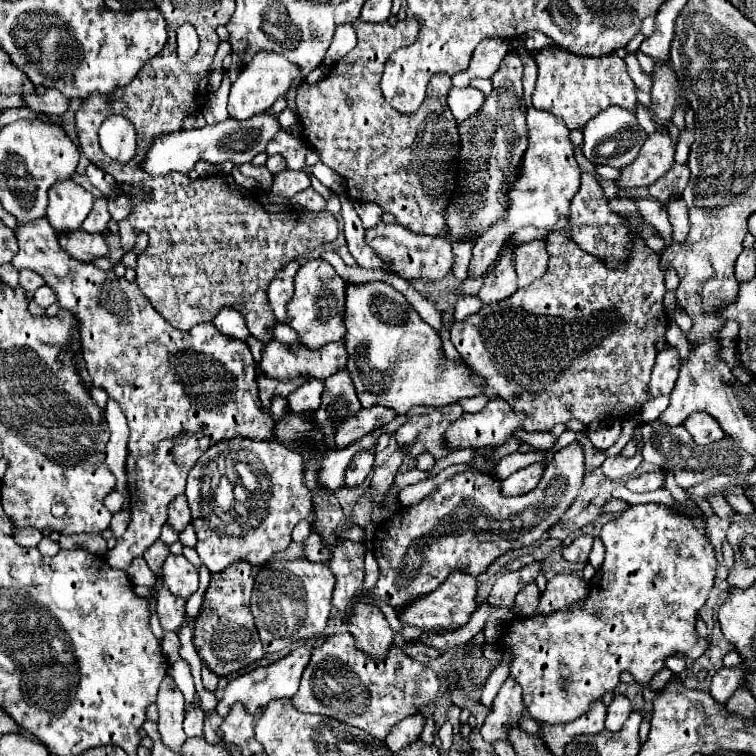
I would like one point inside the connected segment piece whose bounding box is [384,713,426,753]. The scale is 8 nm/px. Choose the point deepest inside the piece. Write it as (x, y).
(406, 731)

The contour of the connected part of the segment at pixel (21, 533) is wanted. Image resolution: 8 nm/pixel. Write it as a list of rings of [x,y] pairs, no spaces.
[[[24,527],[24,529],[18,529],[14,533],[18,545],[24,545],[24,547],[36,547],[38,541],[42,539],[42,533],[40,529],[32,529],[32,527]]]

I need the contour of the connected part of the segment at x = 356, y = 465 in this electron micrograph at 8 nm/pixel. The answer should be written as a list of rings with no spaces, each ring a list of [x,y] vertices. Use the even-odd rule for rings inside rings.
[[[358,451],[346,469],[344,483],[346,485],[362,483],[370,475],[372,465],[374,465],[374,451]]]

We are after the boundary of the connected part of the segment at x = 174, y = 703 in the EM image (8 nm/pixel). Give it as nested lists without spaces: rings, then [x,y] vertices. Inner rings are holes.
[[[166,675],[164,681],[160,683],[156,705],[158,705],[158,731],[162,735],[164,745],[168,745],[172,751],[180,751],[186,739],[186,733],[182,731],[184,697],[170,675]]]

